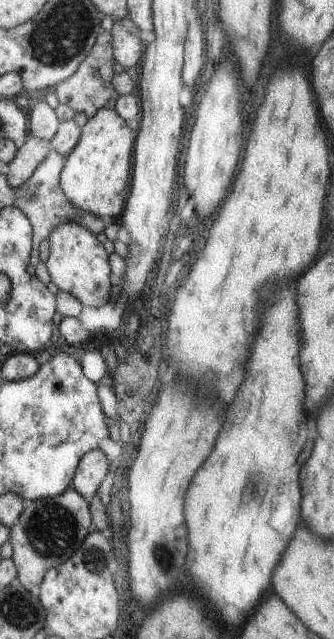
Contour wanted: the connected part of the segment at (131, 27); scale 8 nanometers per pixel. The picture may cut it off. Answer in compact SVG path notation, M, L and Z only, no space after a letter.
M130 17L114 20L110 32L117 63L128 70L142 61L146 43L139 37L141 30Z

